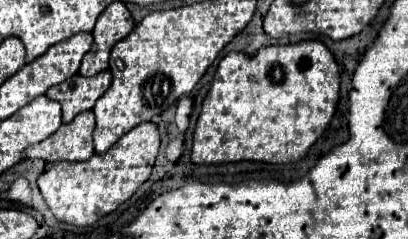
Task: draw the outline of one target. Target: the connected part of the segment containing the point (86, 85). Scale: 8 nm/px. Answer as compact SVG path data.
M109 70L93 78L75 74L73 78L67 78L65 82L51 86L45 96L51 100L57 100L63 108L63 122L71 122L83 110L91 110L97 98L101 98L103 92L109 88L109 84L111 84Z

